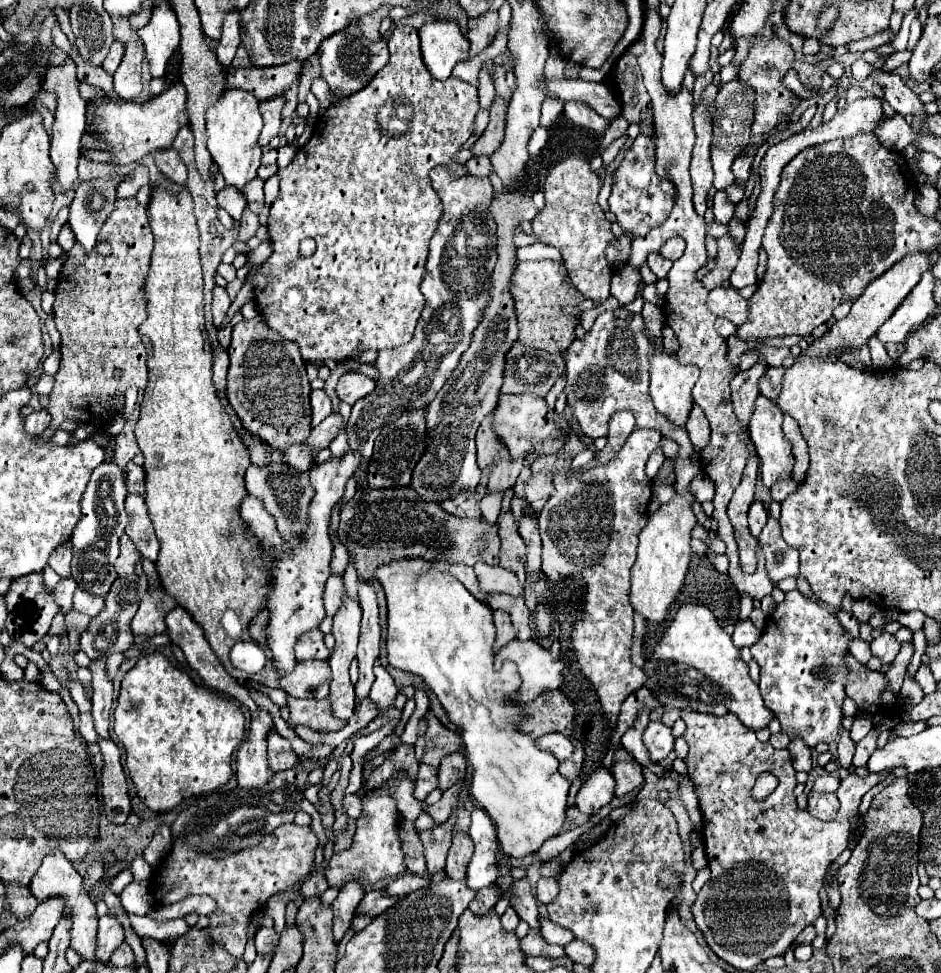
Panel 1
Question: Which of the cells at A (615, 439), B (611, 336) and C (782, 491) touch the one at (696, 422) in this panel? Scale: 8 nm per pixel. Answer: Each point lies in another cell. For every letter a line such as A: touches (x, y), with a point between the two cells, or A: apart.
A: apart
B: touches (689, 437)
C: apart

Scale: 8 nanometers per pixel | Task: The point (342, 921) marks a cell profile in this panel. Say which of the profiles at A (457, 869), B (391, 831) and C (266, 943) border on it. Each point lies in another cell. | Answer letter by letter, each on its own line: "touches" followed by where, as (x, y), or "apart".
A: apart
B: touches (348, 882)
C: apart

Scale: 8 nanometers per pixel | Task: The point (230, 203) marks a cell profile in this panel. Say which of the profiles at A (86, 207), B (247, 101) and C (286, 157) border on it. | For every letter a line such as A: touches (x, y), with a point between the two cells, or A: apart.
A: apart
B: touches (235, 187)
C: apart

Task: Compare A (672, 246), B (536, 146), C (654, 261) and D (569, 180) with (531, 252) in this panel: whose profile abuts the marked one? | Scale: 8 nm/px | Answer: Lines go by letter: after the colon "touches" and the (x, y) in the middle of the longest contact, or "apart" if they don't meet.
A: apart
B: apart
C: apart
D: touches (554, 247)

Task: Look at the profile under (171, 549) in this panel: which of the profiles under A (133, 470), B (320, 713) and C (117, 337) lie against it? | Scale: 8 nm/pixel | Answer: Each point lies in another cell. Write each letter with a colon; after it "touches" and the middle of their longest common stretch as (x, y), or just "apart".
A: touches (144, 473)
B: touches (307, 697)
C: touches (145, 298)

